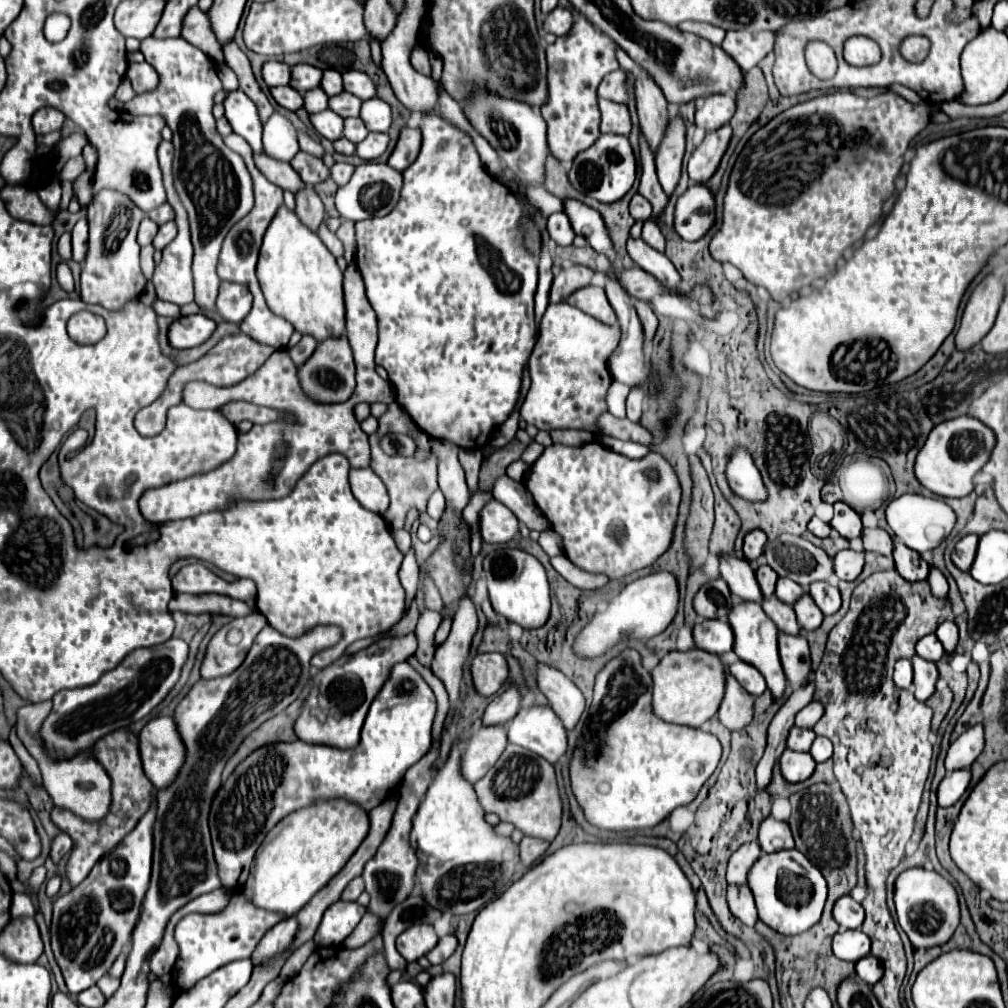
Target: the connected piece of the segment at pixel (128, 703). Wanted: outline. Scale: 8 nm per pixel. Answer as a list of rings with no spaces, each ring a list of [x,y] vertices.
[[[168,639],[158,647],[154,645],[132,651],[116,669],[104,673],[94,685],[56,693],[52,699],[52,713],[42,727],[42,737],[50,755],[56,759],[74,755],[74,751],[92,747],[100,737],[144,719],[178,683],[186,659],[188,643],[182,639]]]

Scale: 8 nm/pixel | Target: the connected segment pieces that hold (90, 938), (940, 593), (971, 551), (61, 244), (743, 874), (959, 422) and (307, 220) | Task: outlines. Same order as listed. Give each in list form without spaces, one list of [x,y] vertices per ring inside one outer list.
[[[156,791],[144,817],[138,821],[122,843],[106,853],[90,871],[90,875],[66,895],[52,903],[52,951],[62,969],[66,987],[72,995],[92,987],[102,979],[124,945],[130,941],[132,929],[140,915],[140,905],[148,891],[152,867],[152,825],[156,819]]]
[[[930,569],[928,583],[930,583],[930,589],[932,589],[934,597],[946,599],[946,595],[948,595],[948,583],[946,583],[946,577],[938,569]]]
[[[966,535],[956,543],[952,551],[952,561],[958,569],[962,571],[970,569],[970,563],[974,561],[974,555],[976,555],[976,545],[978,545],[978,535]]]
[[[62,233],[58,239],[58,255],[62,259],[70,259],[72,257],[72,247],[70,247],[70,233]]]
[[[746,843],[742,845],[728,863],[728,883],[730,885],[746,885],[748,883],[748,871],[762,855],[762,849],[758,843]]]
[[[968,415],[944,421],[930,431],[924,447],[916,455],[914,463],[916,479],[936,495],[964,497],[974,489],[972,479],[988,461],[992,447],[994,447],[994,433],[982,427],[982,423],[970,419]]]
[[[308,185],[296,193],[296,215],[312,231],[316,231],[318,223],[322,223],[322,219],[324,219],[324,205],[322,205],[318,193]]]

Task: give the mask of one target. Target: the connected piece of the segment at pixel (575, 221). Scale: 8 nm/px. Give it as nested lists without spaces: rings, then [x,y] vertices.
[[[566,199],[564,213],[568,215],[576,235],[582,235],[588,241],[588,245],[596,253],[602,253],[610,263],[616,261],[616,249],[614,249],[612,237],[606,229],[606,223],[602,223],[602,217],[598,215],[596,209],[588,207],[580,201],[574,201],[574,199]]]

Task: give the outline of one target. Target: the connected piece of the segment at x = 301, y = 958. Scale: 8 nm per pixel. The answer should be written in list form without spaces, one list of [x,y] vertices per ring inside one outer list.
[[[312,941],[300,945],[300,947],[288,957],[288,961],[284,963],[284,967],[282,967],[282,971],[280,971],[280,979],[282,979],[282,981],[290,981],[292,977],[296,977],[298,971],[302,969],[302,965],[306,963],[306,959],[310,957],[310,953],[312,953],[314,949],[316,949],[316,945],[314,945]]]

